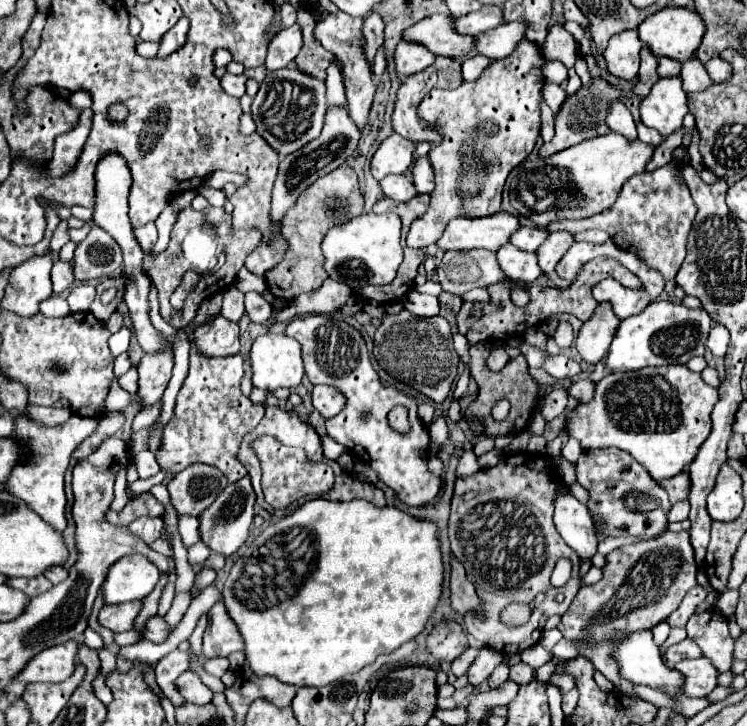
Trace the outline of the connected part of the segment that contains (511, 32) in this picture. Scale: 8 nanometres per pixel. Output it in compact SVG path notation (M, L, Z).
M510 22L510 24L500 24L488 32L476 34L474 36L474 50L480 56L486 56L490 60L504 58L516 48L516 44L524 38L524 24L520 22Z

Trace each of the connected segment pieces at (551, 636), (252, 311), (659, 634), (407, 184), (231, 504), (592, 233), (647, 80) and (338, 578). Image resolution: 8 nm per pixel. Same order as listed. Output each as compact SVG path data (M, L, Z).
M554 628L552 630L543 631L539 643L545 648L545 650L550 652L552 647L557 644L562 638L562 633L557 628Z
M246 292L244 304L252 322L266 322L272 316L272 306L258 292Z
M666 621L660 622L654 628L652 628L652 634L654 642L657 646L662 645L670 632L670 626Z
M386 176L384 180L380 180L380 186L382 186L382 192L384 196L396 200L396 202L408 202L412 200L412 196L416 196L416 188L412 188L412 182L406 178L406 176Z
M244 476L242 480L238 480L234 484L228 484L220 492L220 496L206 510L202 510L202 514L198 516L202 542L212 552L222 554L226 558L236 554L250 536L250 524L252 524L252 518L254 518L254 502L256 502L256 494L252 490L252 484L250 484L248 476Z
M584 230L584 232L576 232L576 234L572 234L572 236L576 238L576 242L586 240L586 242L596 242L596 244L602 244L604 240L610 238L604 230Z
M642 48L642 66L638 72L638 84L634 86L632 94L640 96L640 98L646 98L650 94L650 88L660 78L656 74L656 66L658 66L658 62L656 62L656 58L652 58L652 52L648 52L648 48Z
M314 498L304 502L298 510L294 510L290 516L284 516L276 522L270 522L260 536L254 538L254 542L246 548L244 556L240 556L232 572L222 588L222 600L228 610L228 616L234 620L238 626L238 632L244 640L244 654L246 654L246 664L256 676L274 676L284 684L290 686L312 686L312 688L322 688L328 686L346 674L354 674L366 664L372 664L380 654L390 654L392 650L400 648L404 642L414 640L422 630L428 618L434 612L434 606L440 598L442 592L442 556L440 556L440 546L436 538L436 524L428 520L418 520L406 512L400 512L394 506L384 506L376 508L372 504L366 504L364 500L352 500L352 502L332 502L326 498Z

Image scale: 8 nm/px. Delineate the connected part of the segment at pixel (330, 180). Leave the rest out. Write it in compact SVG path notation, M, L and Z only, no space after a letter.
M340 166L332 170L328 176L310 184L284 216L282 234L290 242L290 248L284 254L284 260L272 272L266 274L268 286L274 288L276 284L280 288L280 290L270 290L272 296L280 300L294 300L304 292L320 288L328 278L328 274L324 272L324 256L320 250L324 234L328 232L328 228L348 222L352 216L362 214L362 208L364 208L364 198L358 188L358 176L350 166Z

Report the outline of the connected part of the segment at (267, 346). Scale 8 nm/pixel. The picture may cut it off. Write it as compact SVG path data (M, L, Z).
M286 334L258 336L250 348L250 368L254 388L272 392L276 388L296 388L304 376L300 344Z

